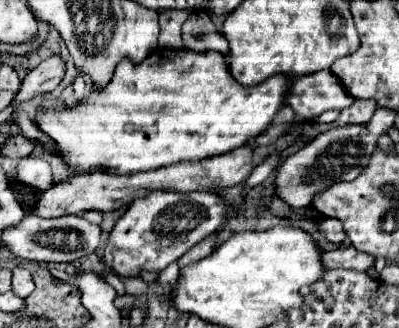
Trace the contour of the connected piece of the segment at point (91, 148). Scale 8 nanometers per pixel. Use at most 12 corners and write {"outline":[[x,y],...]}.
{"outline":[[158,48],[40,130],[80,172],[136,174],[248,144],[286,74]]}

